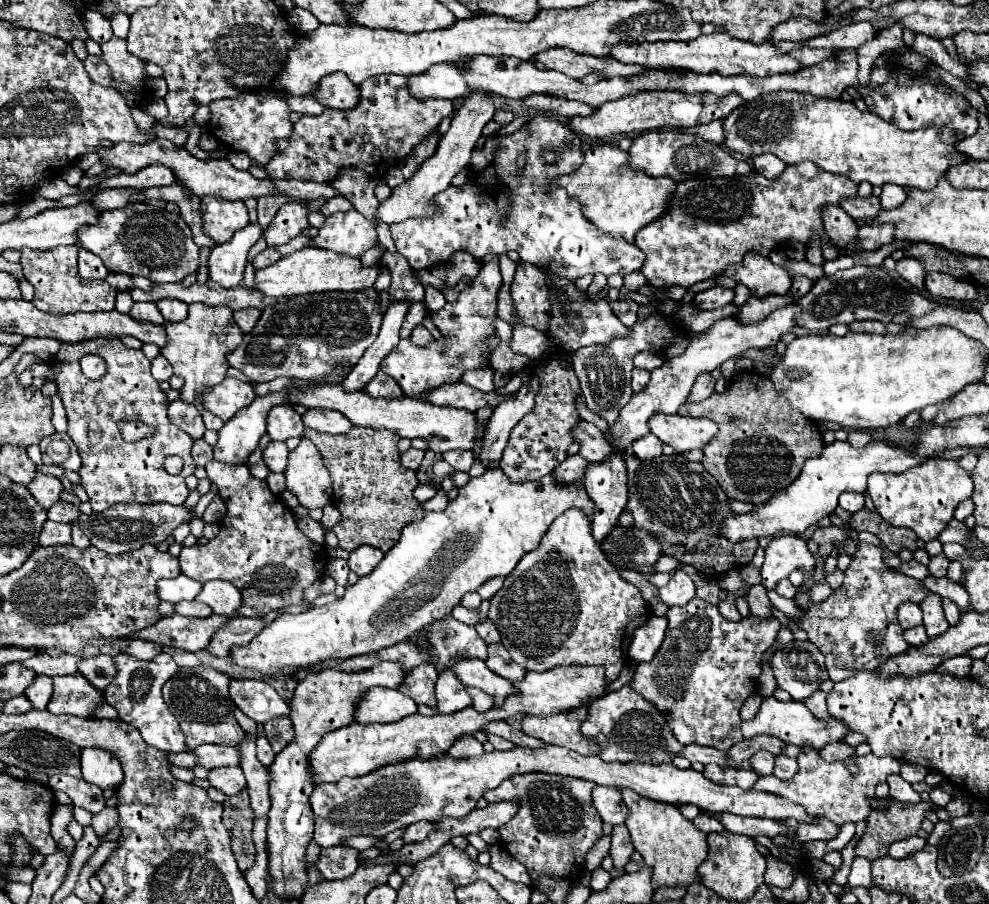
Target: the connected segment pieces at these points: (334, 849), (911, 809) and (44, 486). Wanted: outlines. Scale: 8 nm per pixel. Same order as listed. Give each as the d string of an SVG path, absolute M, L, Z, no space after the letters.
M331 846L327 850L321 850L315 868L327 880L343 880L357 870L359 866L357 856L359 856L357 850L345 846Z
M891 800L887 810L873 810L867 818L867 830L855 848L857 856L863 856L867 860L881 858L883 854L887 854L891 842L915 836L921 828L925 812L931 810L931 806L931 802L919 802L917 806L909 806Z
M39 474L35 476L35 480L31 482L31 486L27 486L27 490L31 492L31 496L45 508L49 510L57 500L59 500L59 492L61 492L61 482L55 476L47 476L47 474Z

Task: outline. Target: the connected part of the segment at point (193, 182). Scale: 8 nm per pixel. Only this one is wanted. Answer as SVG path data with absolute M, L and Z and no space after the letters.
M157 138L155 142L149 142L149 144L125 144L125 142L119 142L111 150L103 150L101 148L99 150L99 156L103 158L101 162L105 162L109 168L111 166L117 166L125 174L135 174L135 172L139 172L141 168L145 168L149 164L165 164L197 196L213 194L213 196L221 196L225 200L245 200L245 198L251 198L251 196L253 198L261 198L261 196L277 194L275 184L269 178L257 180L249 172L241 172L241 170L233 168L227 158L203 162L203 160L191 156L185 148L177 148L175 144L171 144L169 140L163 140L163 138Z

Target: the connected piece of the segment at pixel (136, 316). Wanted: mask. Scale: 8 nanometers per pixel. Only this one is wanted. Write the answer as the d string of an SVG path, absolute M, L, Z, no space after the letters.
M135 302L129 316L137 322L151 322L151 324L163 324L163 316L159 314L159 308L153 302Z

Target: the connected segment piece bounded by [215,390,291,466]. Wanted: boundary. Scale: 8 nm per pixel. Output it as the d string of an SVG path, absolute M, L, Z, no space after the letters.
M281 390L267 396L257 396L251 406L239 410L221 430L215 444L215 460L223 464L247 464L249 454L257 448L261 436L265 434L267 410L277 404L291 404L289 392Z

